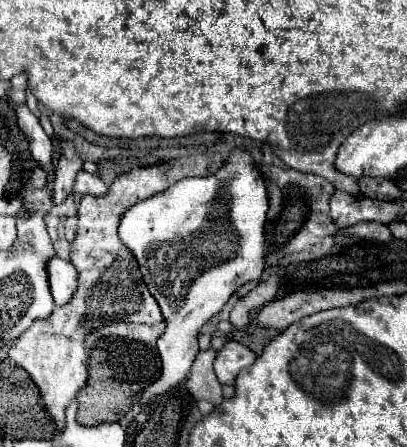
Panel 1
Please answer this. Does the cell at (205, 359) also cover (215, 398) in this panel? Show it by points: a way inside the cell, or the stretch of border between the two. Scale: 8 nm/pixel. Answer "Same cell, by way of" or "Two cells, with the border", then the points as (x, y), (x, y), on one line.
Same cell, by way of (209, 379)

